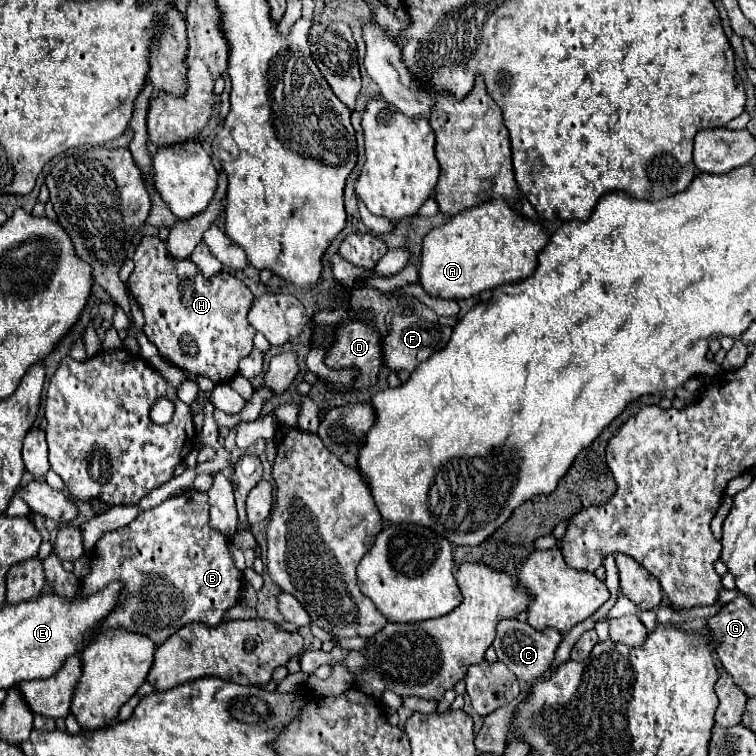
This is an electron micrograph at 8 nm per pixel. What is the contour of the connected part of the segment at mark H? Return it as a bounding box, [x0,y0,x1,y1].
[128,236,256,384]

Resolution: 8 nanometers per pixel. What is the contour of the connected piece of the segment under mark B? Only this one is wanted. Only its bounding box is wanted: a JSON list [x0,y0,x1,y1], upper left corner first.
[78,490,242,646]

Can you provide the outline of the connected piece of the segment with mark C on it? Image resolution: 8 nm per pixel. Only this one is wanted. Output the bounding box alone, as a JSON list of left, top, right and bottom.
[494,618,562,682]

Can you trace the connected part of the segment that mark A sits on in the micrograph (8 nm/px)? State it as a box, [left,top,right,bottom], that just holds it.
[420,200,548,300]

